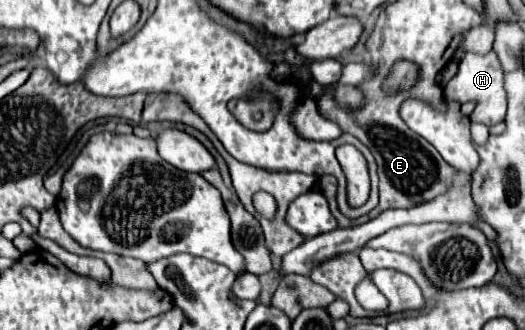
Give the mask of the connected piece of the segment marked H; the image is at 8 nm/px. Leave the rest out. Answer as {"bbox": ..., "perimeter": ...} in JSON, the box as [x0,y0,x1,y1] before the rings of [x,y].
{"bbox":[443,50,507,126],"perimeter":[[[491,50],[487,54],[467,52],[459,62],[457,74],[447,82],[443,94],[449,100],[455,100],[459,104],[475,102],[475,110],[471,114],[471,120],[481,122],[485,126],[493,126],[505,118],[505,110],[507,110],[507,92],[503,88],[503,82],[505,82],[505,74],[503,74],[503,66],[501,66],[495,50]]]}

